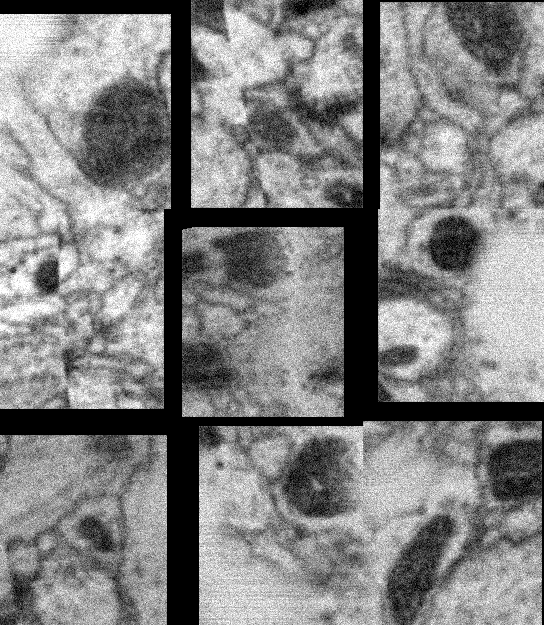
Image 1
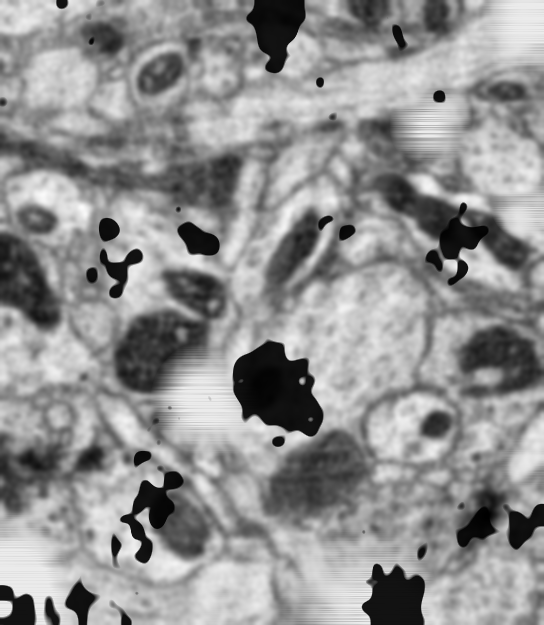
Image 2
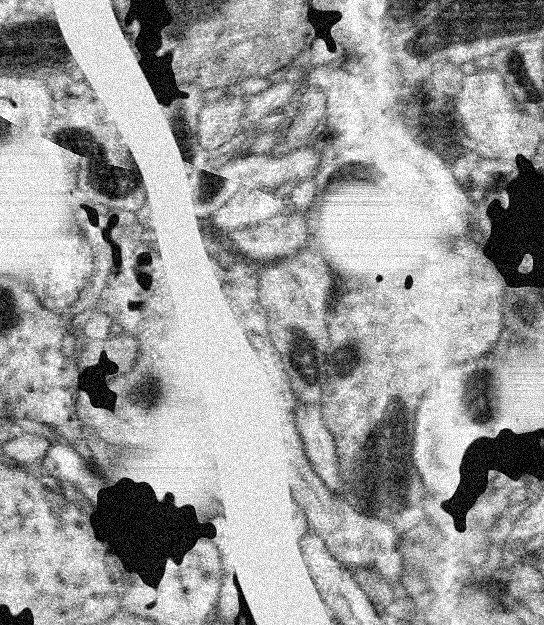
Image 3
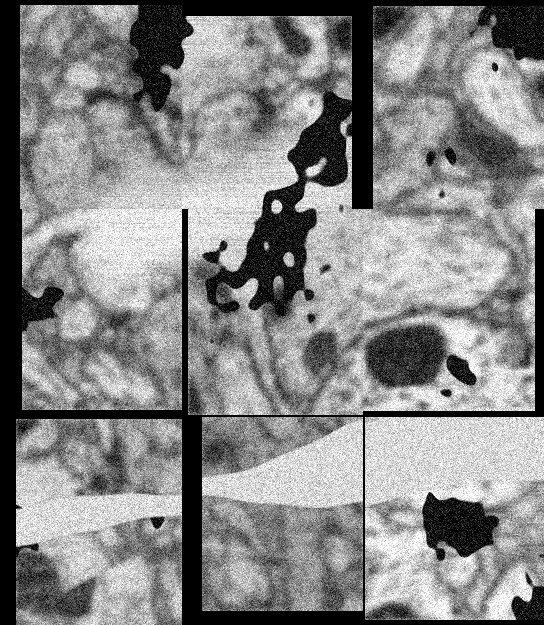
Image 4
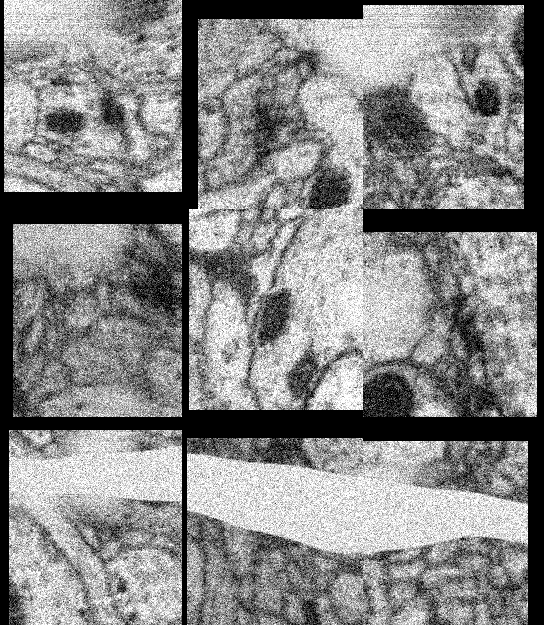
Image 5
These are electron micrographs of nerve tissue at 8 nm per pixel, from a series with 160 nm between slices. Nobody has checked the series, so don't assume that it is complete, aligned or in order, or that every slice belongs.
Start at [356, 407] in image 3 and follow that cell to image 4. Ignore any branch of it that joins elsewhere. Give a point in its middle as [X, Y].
[358, 270]

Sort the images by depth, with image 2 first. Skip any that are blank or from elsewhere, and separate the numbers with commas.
2, 1, 3, 5, 4

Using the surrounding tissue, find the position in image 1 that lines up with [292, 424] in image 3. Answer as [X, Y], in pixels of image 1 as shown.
[14, 76]

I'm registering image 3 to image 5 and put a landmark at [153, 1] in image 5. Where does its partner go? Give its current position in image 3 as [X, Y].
[207, 21]

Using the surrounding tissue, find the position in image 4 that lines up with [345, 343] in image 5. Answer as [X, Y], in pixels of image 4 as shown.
[357, 335]

